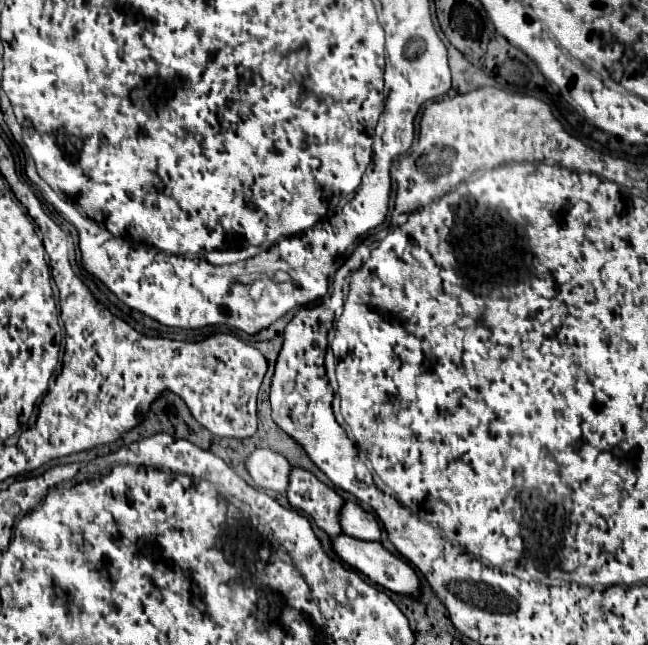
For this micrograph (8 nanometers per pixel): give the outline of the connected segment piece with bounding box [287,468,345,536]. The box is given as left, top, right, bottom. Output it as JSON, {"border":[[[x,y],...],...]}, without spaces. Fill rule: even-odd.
{"border":[[[293,468],[287,496],[293,508],[311,516],[315,524],[329,536],[339,536],[343,532],[339,524],[339,512],[345,500],[329,486],[319,482],[311,472]]]}

